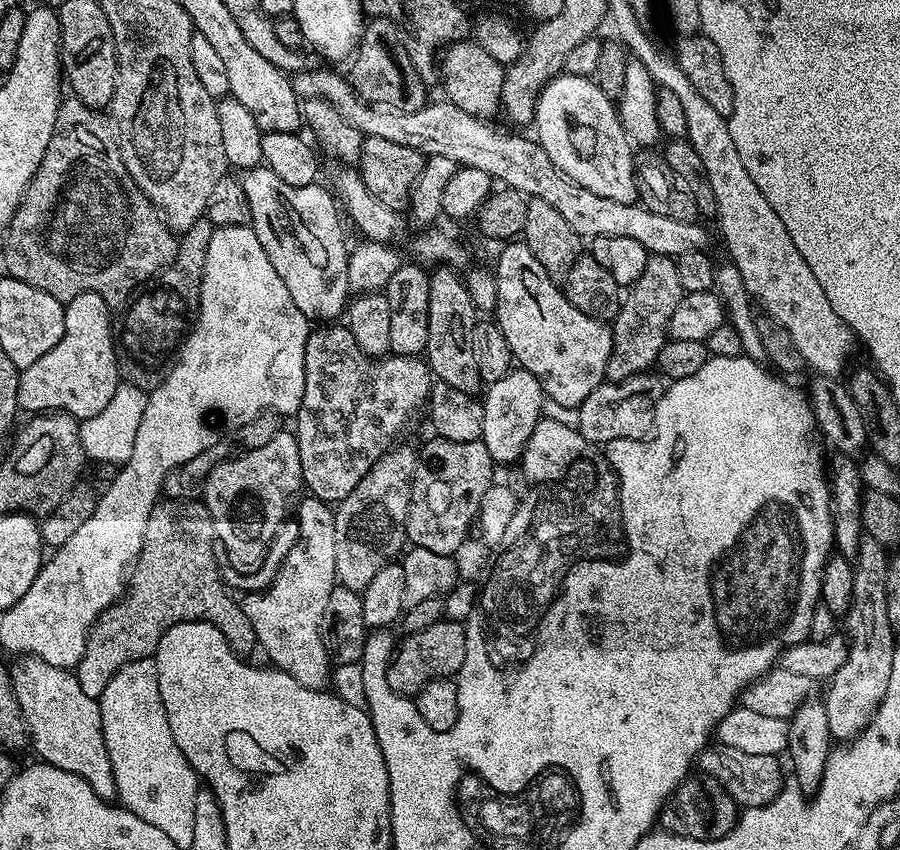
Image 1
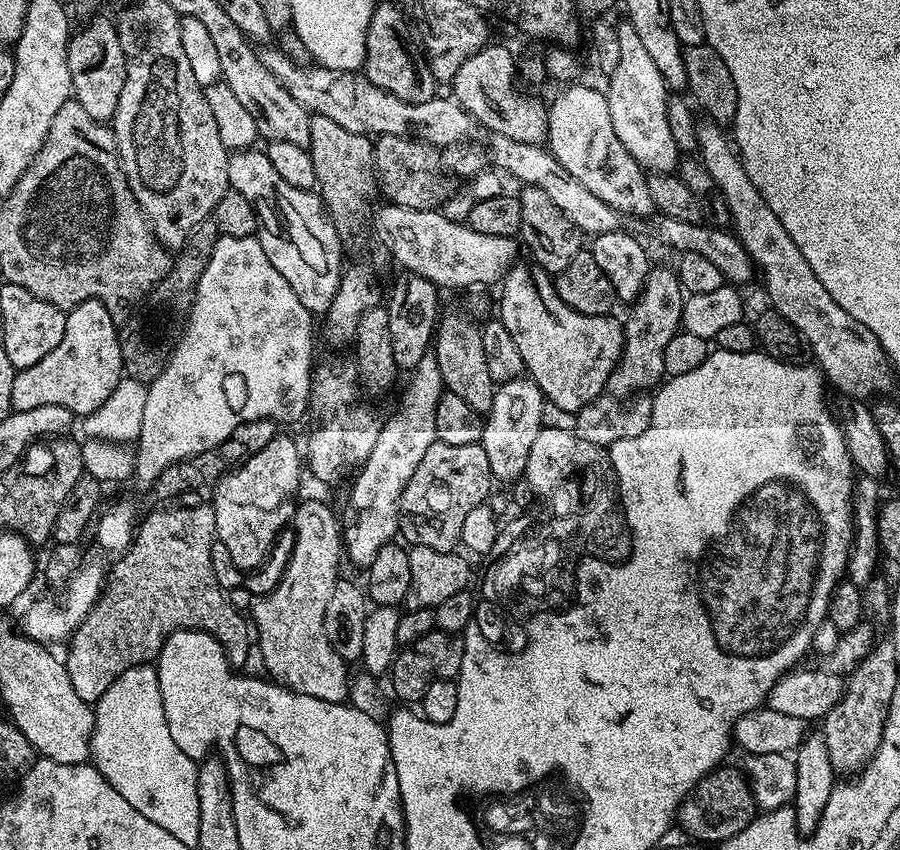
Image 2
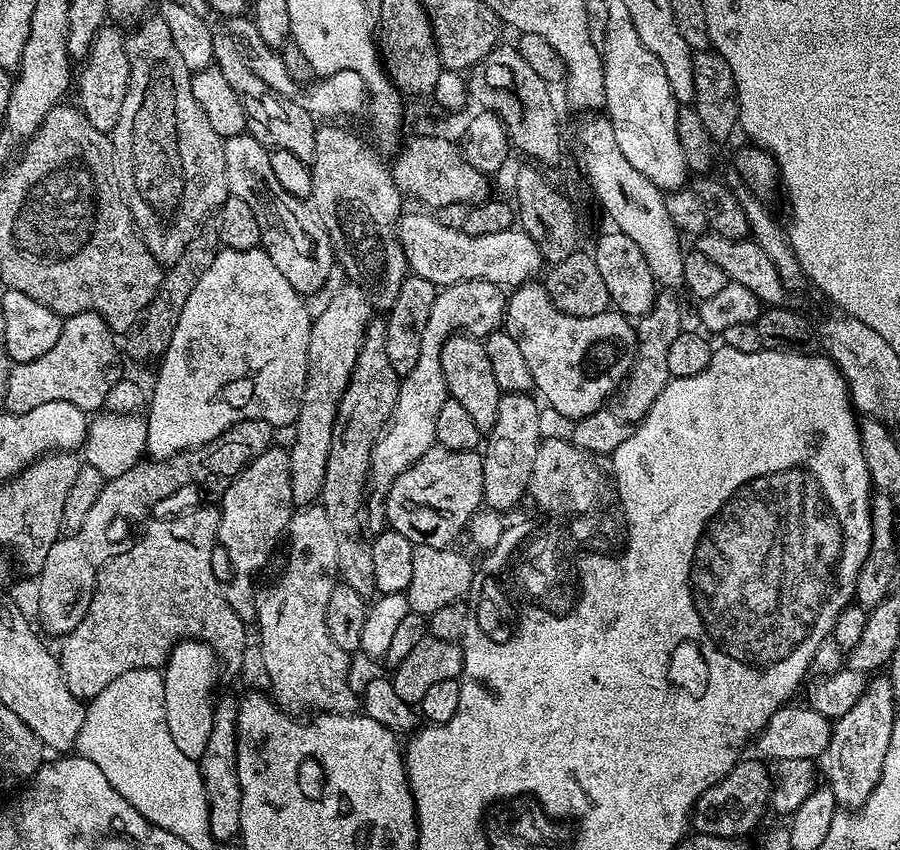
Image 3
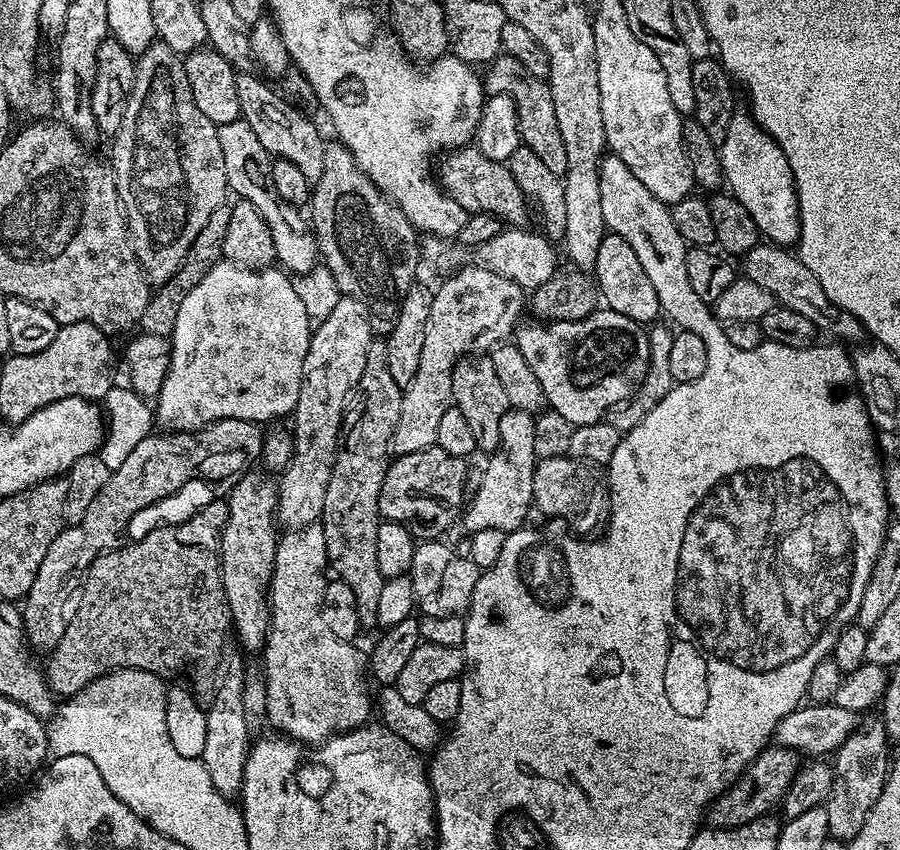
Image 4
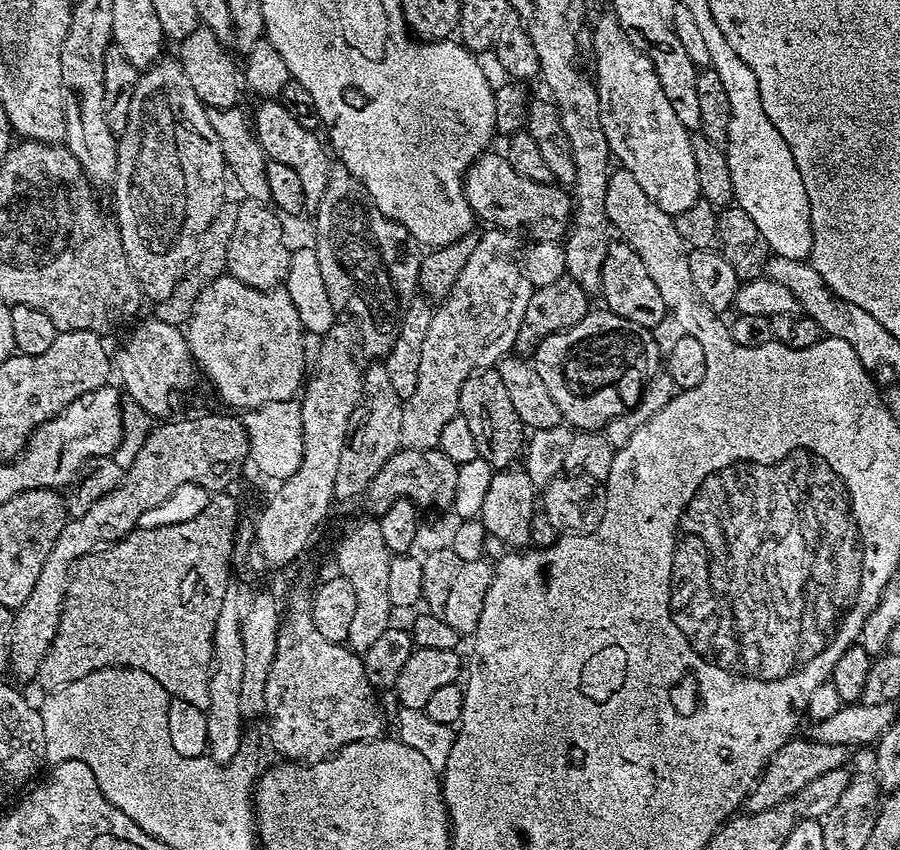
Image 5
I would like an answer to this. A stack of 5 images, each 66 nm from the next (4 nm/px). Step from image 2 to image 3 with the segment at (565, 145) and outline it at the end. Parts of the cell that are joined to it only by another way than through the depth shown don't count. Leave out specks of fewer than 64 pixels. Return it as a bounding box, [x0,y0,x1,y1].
[576,118,685,290]

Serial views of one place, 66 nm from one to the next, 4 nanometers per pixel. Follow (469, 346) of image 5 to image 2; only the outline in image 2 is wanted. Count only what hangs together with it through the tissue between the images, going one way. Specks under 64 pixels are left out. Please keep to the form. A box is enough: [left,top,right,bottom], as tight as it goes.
[342,350,446,570]

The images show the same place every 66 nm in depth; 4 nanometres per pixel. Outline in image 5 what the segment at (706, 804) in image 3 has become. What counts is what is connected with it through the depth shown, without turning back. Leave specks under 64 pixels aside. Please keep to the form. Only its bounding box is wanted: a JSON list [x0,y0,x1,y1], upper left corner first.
[746,738,850,812]

